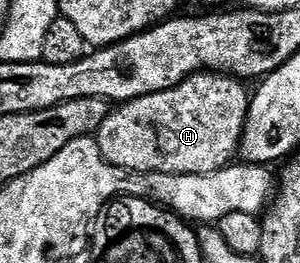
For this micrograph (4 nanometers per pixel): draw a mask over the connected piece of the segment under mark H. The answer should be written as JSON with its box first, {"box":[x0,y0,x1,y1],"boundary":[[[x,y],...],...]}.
{"box":[96,72,252,174],"boundary":[[[203,72],[193,74],[190,78],[185,78],[176,88],[149,94],[143,98],[137,98],[131,102],[121,103],[117,108],[111,109],[110,113],[100,124],[96,135],[96,141],[104,160],[108,160],[111,166],[121,170],[133,170],[136,174],[215,174],[217,170],[223,170],[224,167],[231,165],[235,161],[242,145],[242,133],[246,128],[246,118],[250,112],[250,101],[252,99],[251,91],[246,91],[239,79],[221,72]]]}

